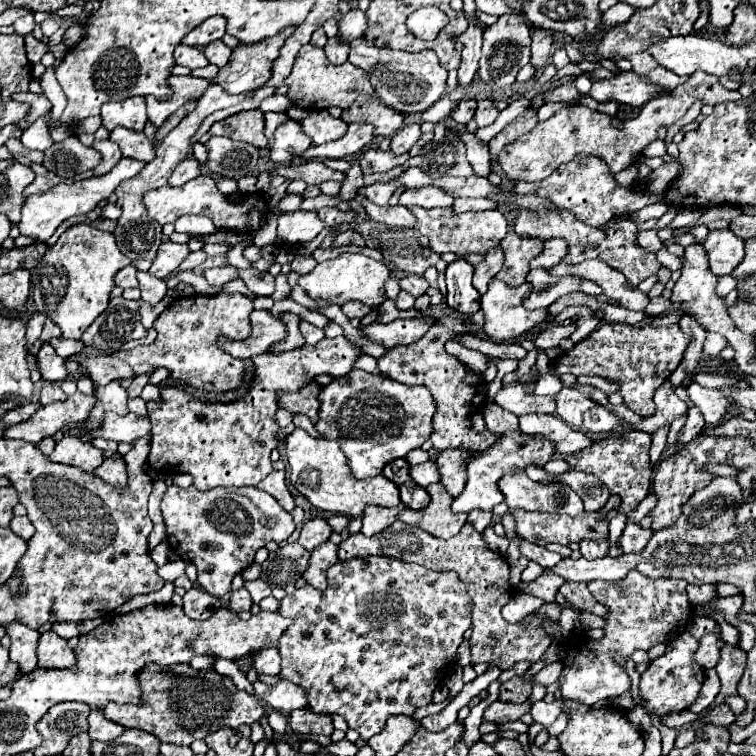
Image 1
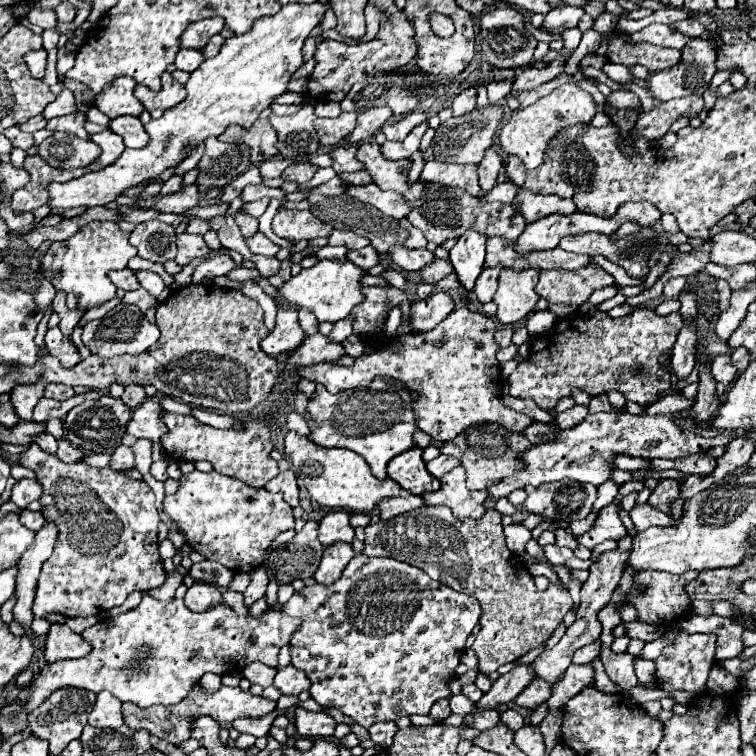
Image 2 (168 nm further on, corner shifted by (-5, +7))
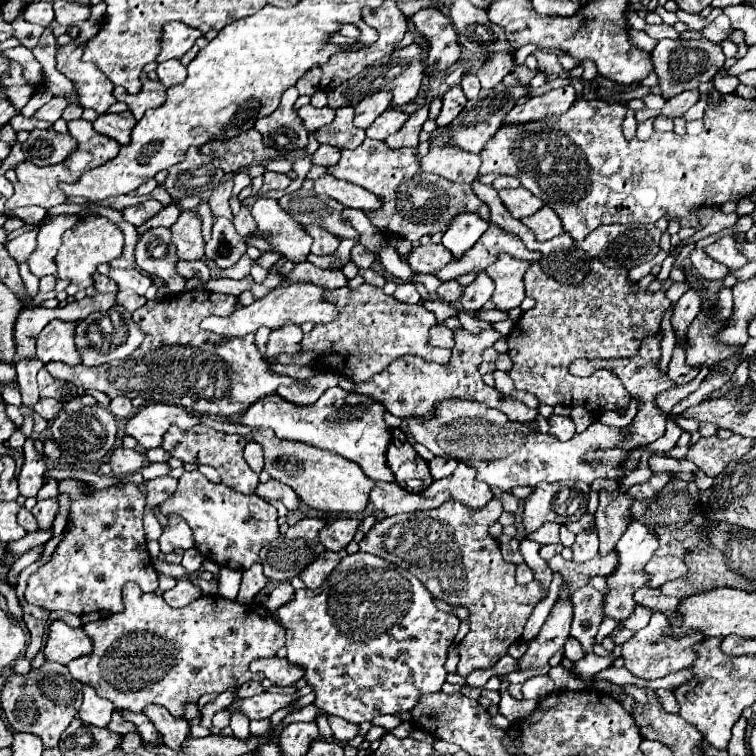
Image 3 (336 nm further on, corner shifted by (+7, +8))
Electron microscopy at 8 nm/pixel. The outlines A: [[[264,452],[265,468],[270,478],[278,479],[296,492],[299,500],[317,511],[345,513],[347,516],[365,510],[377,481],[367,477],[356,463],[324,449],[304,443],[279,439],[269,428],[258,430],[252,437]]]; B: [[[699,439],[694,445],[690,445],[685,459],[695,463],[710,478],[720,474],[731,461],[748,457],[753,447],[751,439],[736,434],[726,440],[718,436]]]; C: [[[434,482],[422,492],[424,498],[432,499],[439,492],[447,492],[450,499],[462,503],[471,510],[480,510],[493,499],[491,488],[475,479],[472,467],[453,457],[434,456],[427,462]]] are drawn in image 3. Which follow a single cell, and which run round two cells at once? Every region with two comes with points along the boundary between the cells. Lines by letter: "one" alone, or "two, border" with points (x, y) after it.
A: one
B: one
C: two, border (458, 461), (455, 469), (449, 475), (435, 480)

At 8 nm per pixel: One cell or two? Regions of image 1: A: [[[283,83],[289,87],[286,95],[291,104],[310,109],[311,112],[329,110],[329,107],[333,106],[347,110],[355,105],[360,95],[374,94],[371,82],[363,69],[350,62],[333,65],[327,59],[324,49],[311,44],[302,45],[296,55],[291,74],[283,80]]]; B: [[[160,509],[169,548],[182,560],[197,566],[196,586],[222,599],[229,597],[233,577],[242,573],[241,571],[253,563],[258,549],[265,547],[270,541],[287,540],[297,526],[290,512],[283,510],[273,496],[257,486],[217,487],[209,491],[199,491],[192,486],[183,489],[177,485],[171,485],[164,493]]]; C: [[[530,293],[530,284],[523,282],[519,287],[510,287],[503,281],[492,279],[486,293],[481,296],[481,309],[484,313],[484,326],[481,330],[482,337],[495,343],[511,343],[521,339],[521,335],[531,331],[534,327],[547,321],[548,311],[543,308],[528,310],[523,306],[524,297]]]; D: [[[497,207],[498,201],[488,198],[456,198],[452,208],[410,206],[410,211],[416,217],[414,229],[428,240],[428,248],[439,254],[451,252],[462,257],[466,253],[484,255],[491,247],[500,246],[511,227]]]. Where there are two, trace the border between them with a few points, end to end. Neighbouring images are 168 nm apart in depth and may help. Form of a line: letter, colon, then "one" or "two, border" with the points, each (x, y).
A: one
B: one
C: one
D: two, border (452, 208), (455, 212), (495, 209)

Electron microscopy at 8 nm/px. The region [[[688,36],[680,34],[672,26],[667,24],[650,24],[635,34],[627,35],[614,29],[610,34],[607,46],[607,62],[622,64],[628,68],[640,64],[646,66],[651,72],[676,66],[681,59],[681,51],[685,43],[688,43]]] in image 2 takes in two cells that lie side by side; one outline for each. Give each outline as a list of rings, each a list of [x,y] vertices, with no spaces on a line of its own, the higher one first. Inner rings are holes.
[[[650,24],[643,30],[629,35],[629,39],[634,43],[649,43],[653,46],[661,46],[682,51],[685,43],[688,43],[688,36],[680,34],[672,26],[667,24]]]
[[[614,29],[607,46],[607,62],[622,64],[628,68],[640,64],[651,72],[671,68],[680,62],[681,51],[653,46],[649,43],[634,43],[629,35]]]

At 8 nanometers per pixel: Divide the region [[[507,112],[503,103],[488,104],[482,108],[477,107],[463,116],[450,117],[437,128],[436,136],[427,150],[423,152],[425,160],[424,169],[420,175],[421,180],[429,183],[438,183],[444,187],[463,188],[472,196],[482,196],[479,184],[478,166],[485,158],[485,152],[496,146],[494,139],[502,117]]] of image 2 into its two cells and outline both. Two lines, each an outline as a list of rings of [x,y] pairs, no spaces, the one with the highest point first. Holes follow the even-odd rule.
[[[503,103],[488,104],[482,108],[477,107],[463,116],[450,117],[437,128],[436,136],[427,150],[423,152],[425,161],[440,161],[449,163],[474,163],[479,164],[485,158],[485,152],[490,147],[496,146],[494,139],[502,117],[507,112]]]
[[[425,161],[420,175],[421,180],[438,183],[444,187],[463,188],[472,196],[482,196],[479,184],[478,166],[474,163],[449,163],[440,161]]]

